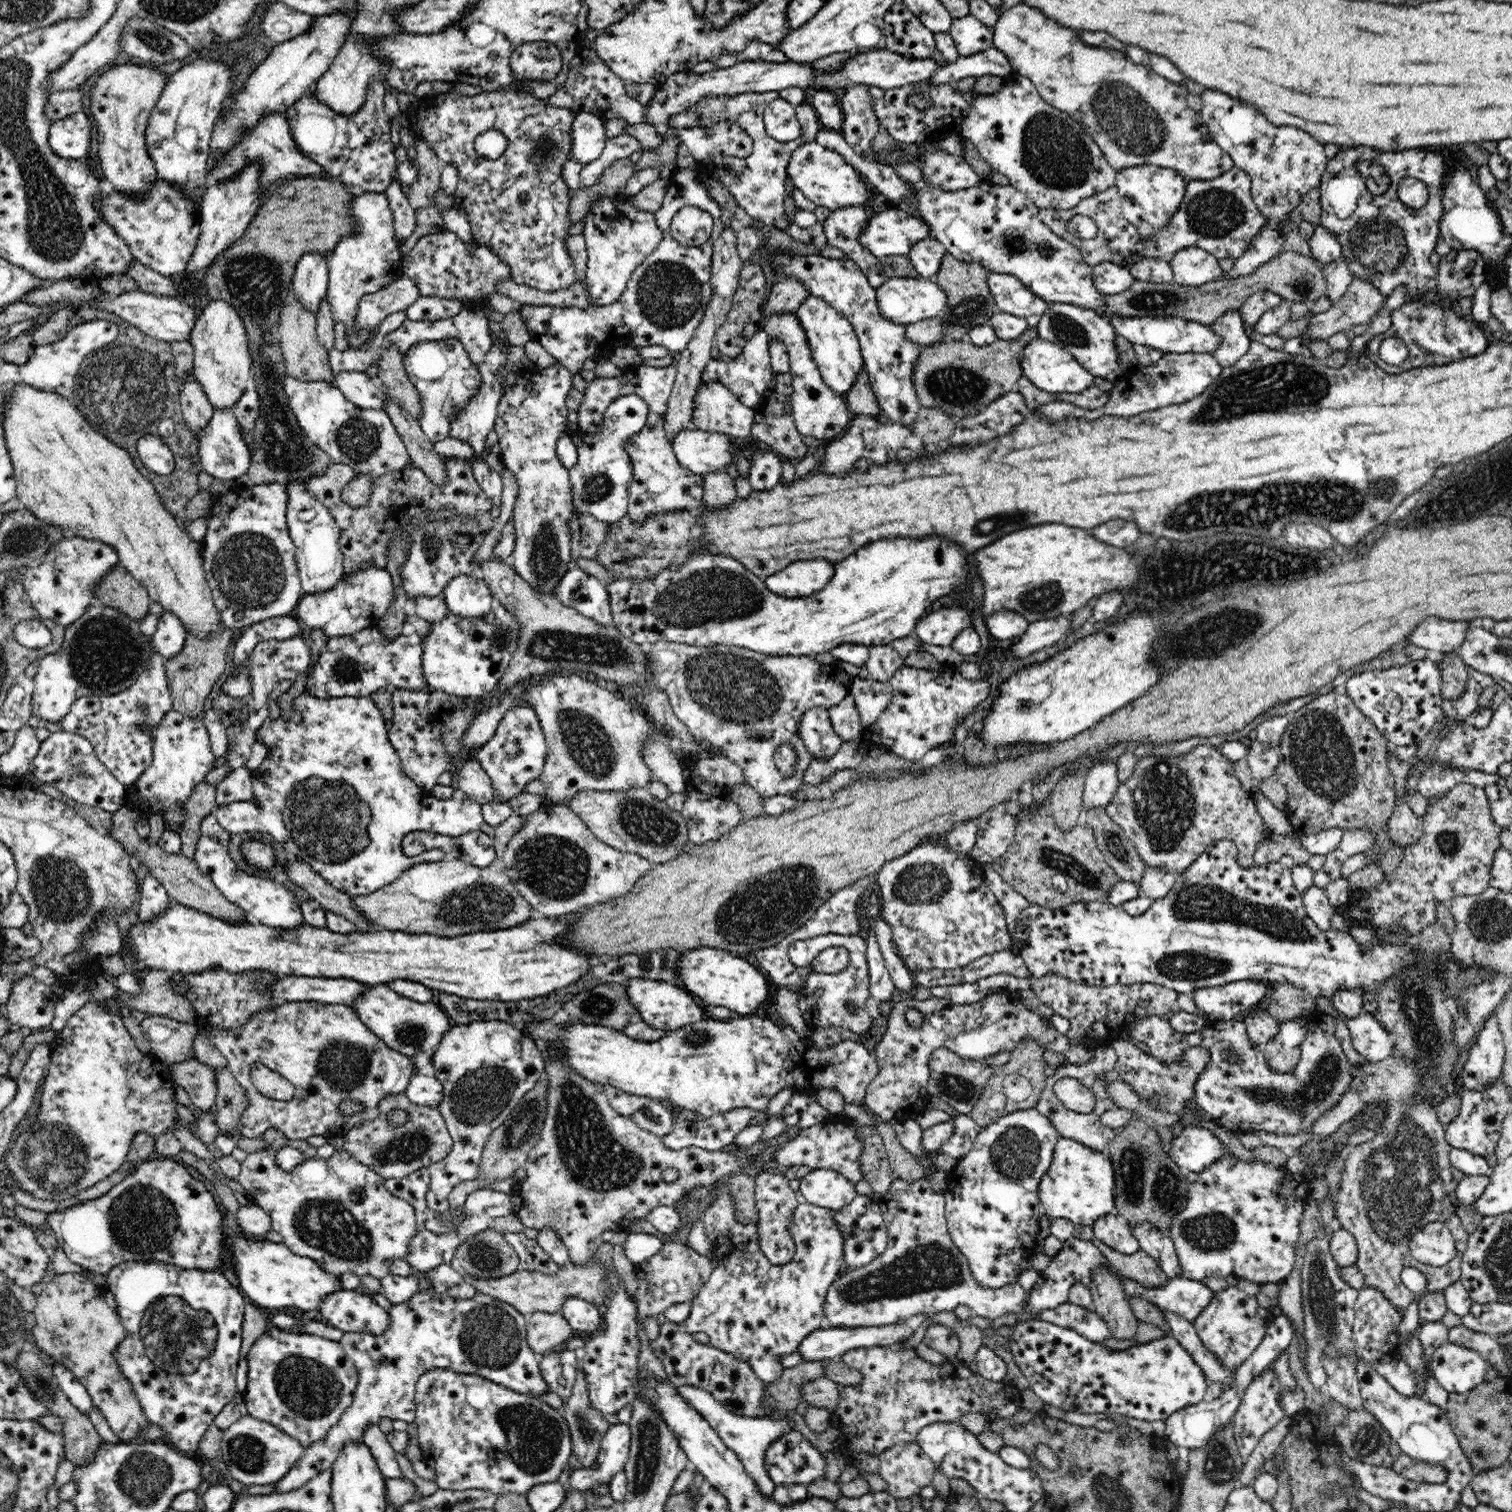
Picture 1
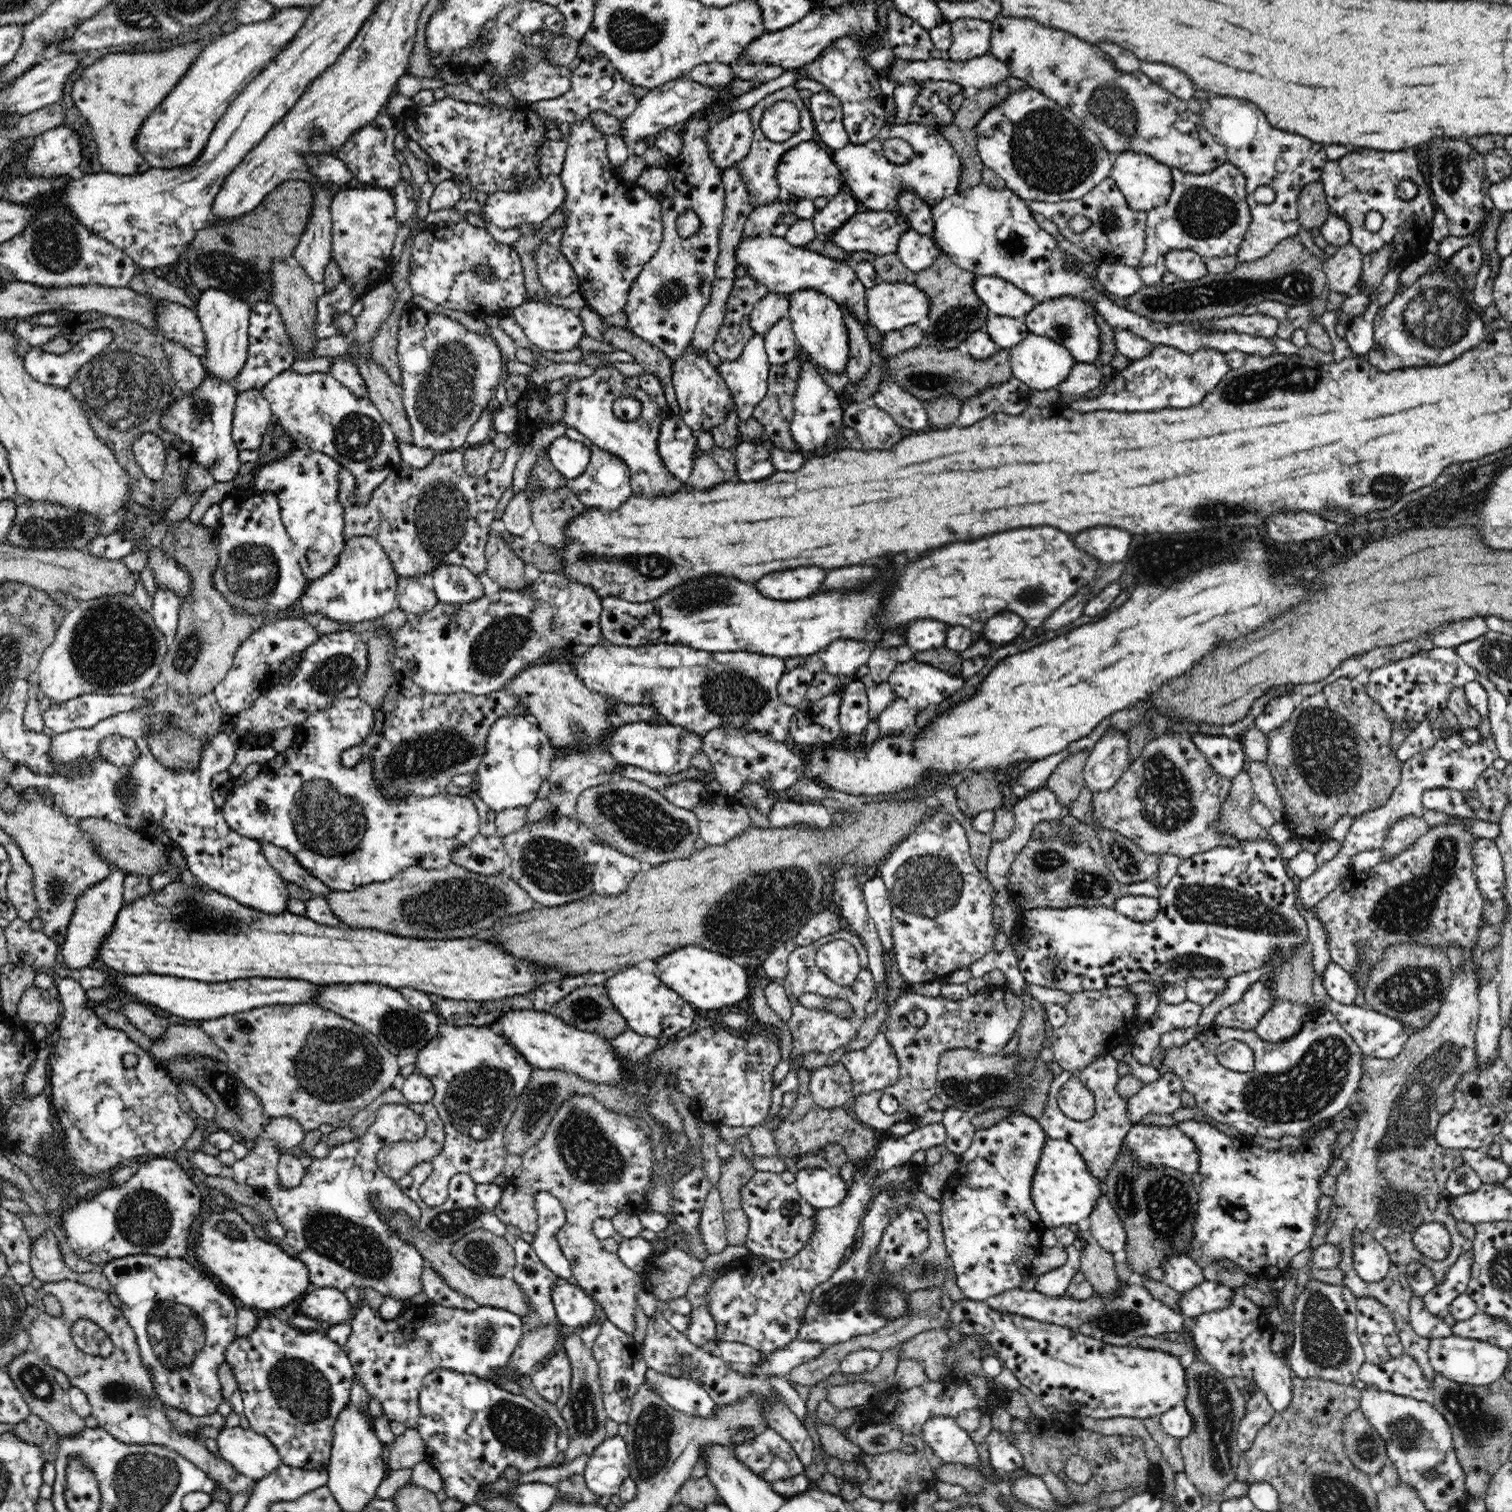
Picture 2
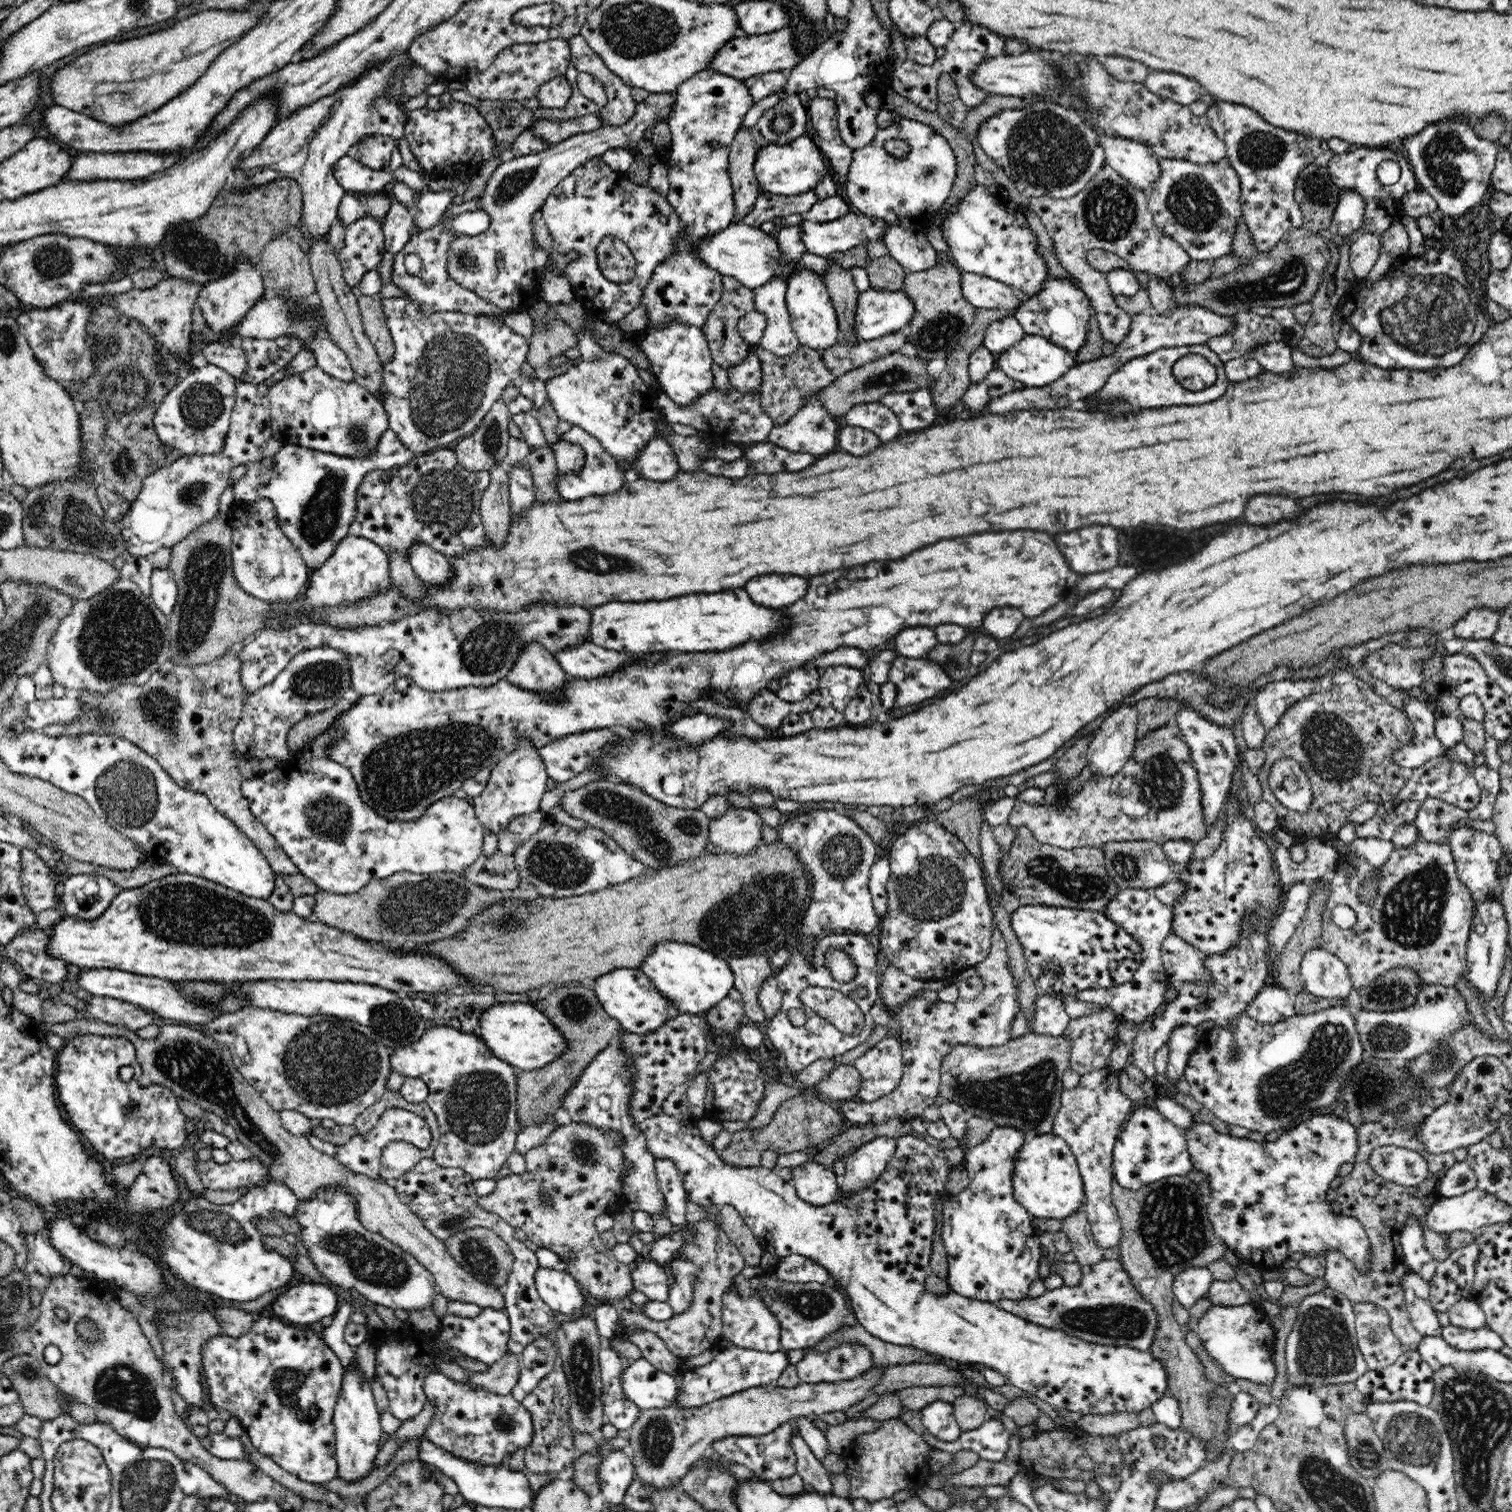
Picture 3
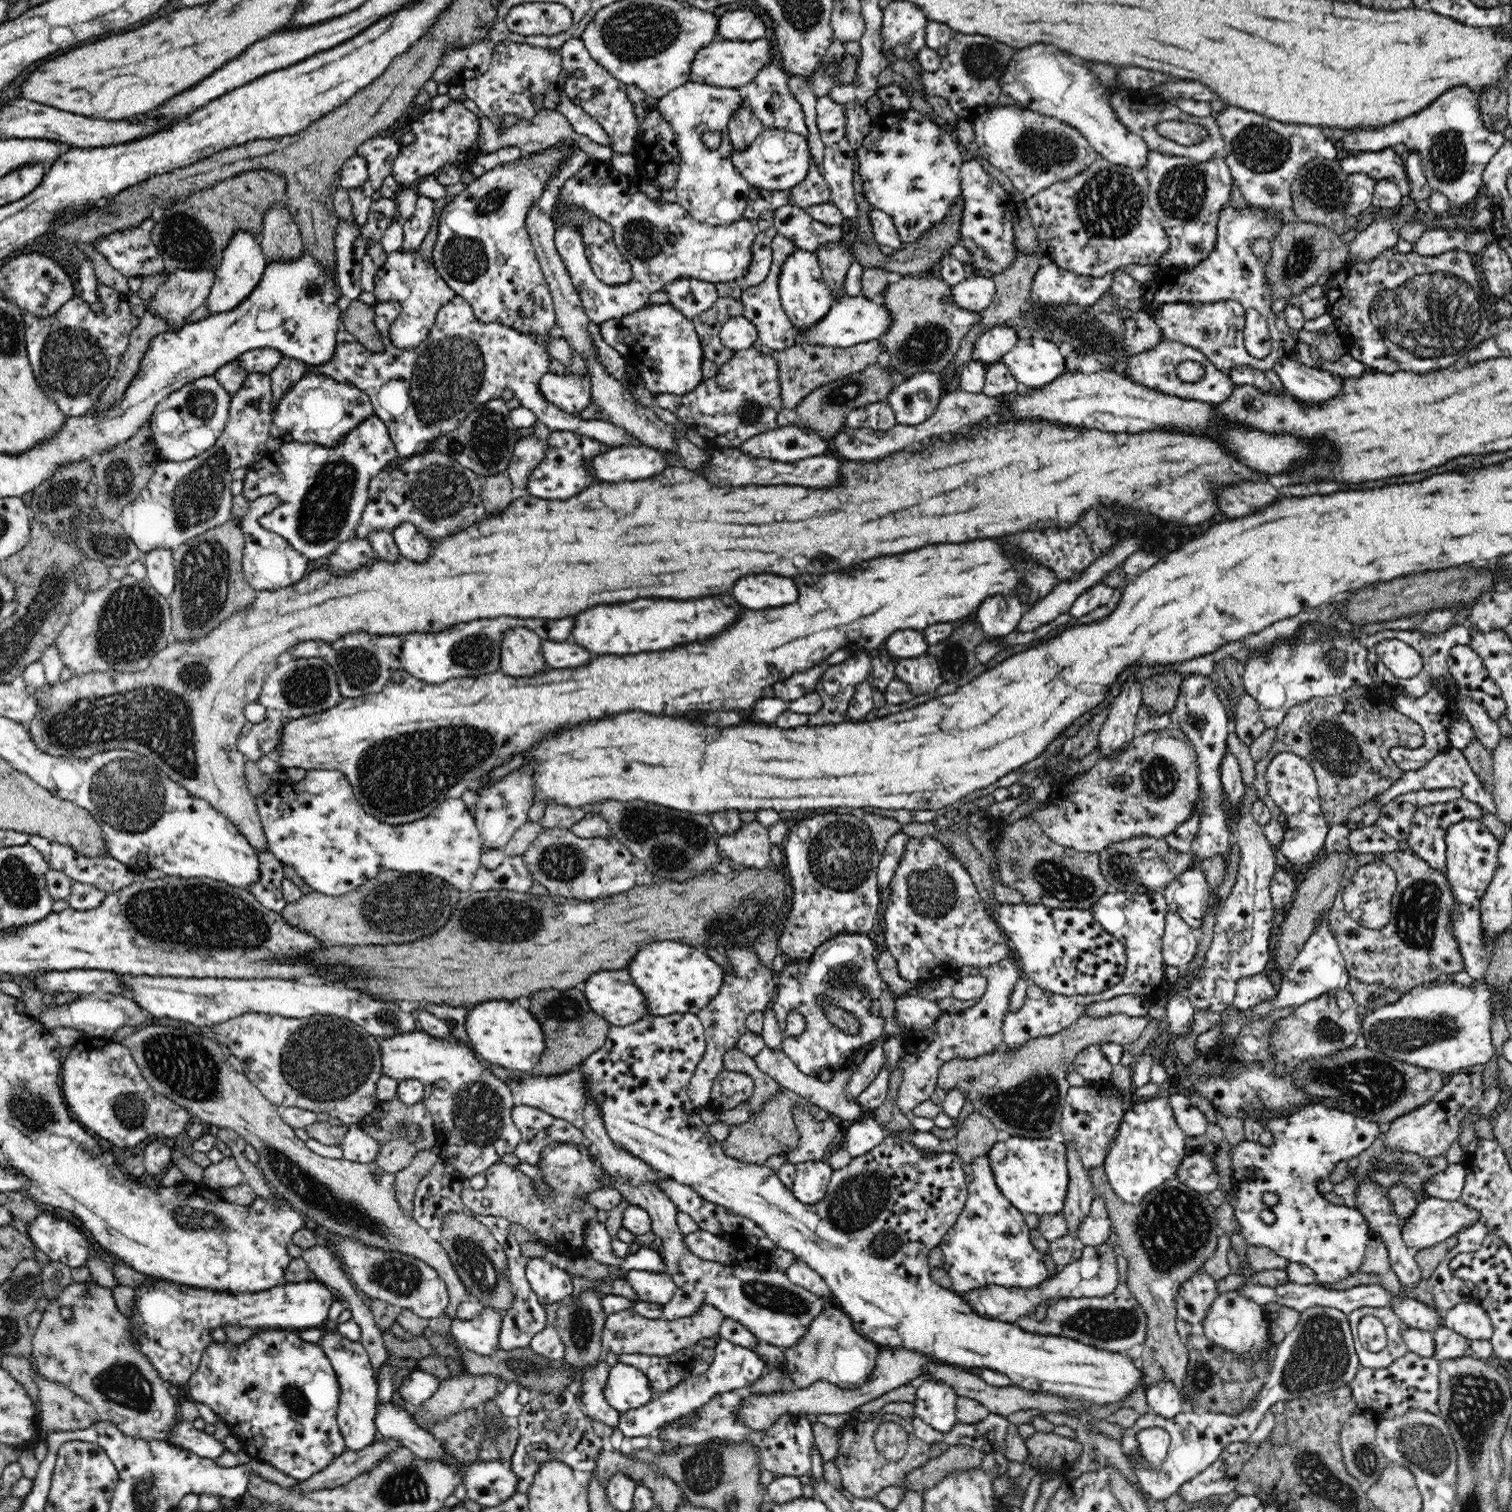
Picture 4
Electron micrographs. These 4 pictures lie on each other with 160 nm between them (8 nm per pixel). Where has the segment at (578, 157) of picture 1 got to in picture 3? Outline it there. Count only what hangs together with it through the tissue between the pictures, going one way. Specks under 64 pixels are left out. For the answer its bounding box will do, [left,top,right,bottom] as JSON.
[541,156,684,325]

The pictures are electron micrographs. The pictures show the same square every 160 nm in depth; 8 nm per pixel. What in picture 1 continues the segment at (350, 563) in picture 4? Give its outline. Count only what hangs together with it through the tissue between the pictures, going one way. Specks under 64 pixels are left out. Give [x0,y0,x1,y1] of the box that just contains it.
[293,562,392,637]

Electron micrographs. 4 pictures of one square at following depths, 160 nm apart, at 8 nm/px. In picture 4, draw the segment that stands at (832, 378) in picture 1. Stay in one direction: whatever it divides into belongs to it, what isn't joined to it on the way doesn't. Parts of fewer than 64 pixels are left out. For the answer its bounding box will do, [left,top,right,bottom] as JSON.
[779,249,833,330]

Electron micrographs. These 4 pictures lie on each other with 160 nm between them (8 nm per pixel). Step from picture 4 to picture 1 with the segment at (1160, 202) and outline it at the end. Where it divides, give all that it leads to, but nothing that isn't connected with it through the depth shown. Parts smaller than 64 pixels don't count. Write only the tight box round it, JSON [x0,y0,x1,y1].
[1143,167,1267,263]

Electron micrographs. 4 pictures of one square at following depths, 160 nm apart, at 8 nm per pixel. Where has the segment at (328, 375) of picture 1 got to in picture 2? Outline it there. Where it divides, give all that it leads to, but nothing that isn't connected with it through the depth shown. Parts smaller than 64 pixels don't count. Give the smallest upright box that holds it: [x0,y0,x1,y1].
[271,260,320,360]

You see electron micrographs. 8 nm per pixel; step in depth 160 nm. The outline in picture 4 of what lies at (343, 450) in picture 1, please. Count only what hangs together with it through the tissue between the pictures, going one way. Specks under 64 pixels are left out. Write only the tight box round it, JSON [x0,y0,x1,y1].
[270,372,376,447]

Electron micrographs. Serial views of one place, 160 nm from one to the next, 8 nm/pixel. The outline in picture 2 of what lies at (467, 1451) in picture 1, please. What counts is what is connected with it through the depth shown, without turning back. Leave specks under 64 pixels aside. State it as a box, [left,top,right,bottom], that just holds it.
[416,1369,562,1505]

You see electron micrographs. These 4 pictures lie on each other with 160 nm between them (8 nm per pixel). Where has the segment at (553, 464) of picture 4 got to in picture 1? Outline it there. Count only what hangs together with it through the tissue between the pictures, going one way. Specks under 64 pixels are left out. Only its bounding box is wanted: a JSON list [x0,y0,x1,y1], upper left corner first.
[569,395,648,524]

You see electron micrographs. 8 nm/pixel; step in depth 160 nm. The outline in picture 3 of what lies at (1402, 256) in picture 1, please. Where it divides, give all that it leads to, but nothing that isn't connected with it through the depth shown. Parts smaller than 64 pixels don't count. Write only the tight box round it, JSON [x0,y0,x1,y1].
[1327,147,1418,235]

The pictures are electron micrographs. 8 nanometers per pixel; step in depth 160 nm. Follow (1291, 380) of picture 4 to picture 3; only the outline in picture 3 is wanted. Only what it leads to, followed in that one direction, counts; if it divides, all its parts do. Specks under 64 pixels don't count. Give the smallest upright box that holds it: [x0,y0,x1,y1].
[1247,342,1295,375]

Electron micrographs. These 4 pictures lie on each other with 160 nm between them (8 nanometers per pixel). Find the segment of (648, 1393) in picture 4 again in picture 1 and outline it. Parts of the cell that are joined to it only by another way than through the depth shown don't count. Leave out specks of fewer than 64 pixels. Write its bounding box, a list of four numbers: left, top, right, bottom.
[677,1386,794,1497]

